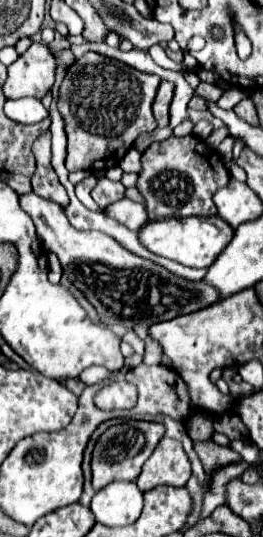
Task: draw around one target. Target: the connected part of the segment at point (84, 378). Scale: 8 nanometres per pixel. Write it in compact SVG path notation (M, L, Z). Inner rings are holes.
M91 366L91 368L87 368L87 370L83 370L83 372L79 374L79 380L81 380L85 386L91 386L91 384L97 384L97 382L105 380L109 374L111 374L111 372L107 372L107 370L101 368L101 366Z

